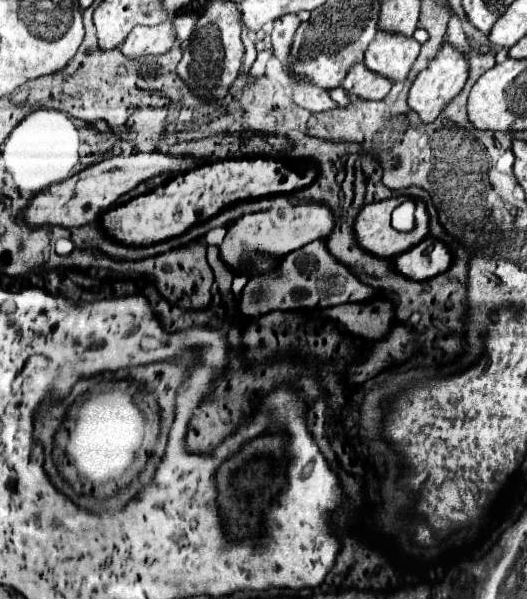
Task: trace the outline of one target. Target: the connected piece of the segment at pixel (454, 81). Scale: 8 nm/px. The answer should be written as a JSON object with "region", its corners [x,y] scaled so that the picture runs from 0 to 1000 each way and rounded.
{"region":[[[844,68],[841,78],[837,78],[837,88],[784,135],[784,142],[776,149],[776,165],[772,165],[776,179],[795,192],[795,199],[803,205],[822,205],[837,192],[837,185],[875,155],[875,149],[879,149],[879,142],[886,135],[886,119],[890,119],[890,105],[882,98],[882,92],[875,92],[871,85],[863,85]]]}

